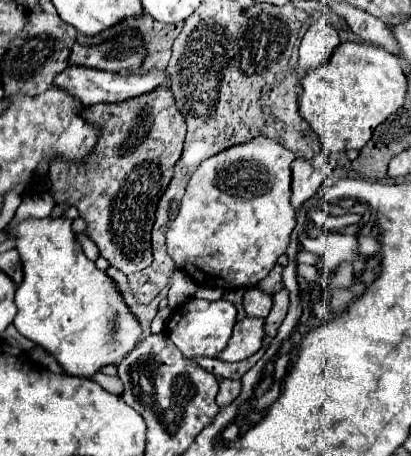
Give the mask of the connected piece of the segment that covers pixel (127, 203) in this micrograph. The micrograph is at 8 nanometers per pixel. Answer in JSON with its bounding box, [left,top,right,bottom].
[48,88,186,276]

